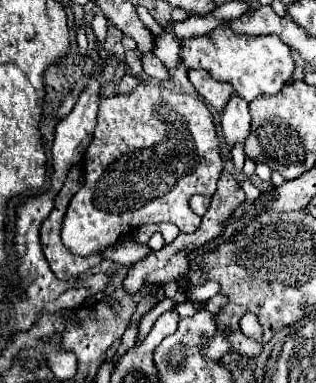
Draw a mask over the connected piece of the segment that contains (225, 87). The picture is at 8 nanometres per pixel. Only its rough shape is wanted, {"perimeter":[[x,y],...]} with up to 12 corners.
{"perimeter":[[188,71],[198,95],[218,113],[234,93],[204,71]]}

